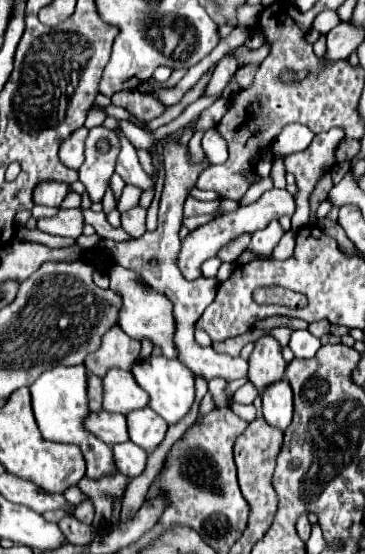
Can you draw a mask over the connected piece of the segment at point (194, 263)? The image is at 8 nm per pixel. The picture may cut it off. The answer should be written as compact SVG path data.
M274 187L274 189L266 191L256 203L244 205L244 207L236 209L236 211L230 211L230 213L226 213L226 215L222 215L222 217L216 217L214 221L210 221L210 223L206 223L206 225L198 227L198 229L194 229L194 231L190 231L188 237L182 239L182 247L180 247L180 255L178 255L178 267L180 267L182 275L184 275L186 279L190 279L190 281L202 277L202 271L200 271L202 263L204 263L206 259L214 257L214 255L220 251L222 245L226 245L228 241L232 241L234 237L238 237L238 235L242 235L242 233L254 233L254 231L258 231L258 229L264 229L272 219L280 219L280 217L284 217L284 215L292 217L294 211L296 211L294 195L288 193L286 189L276 189L276 187Z

